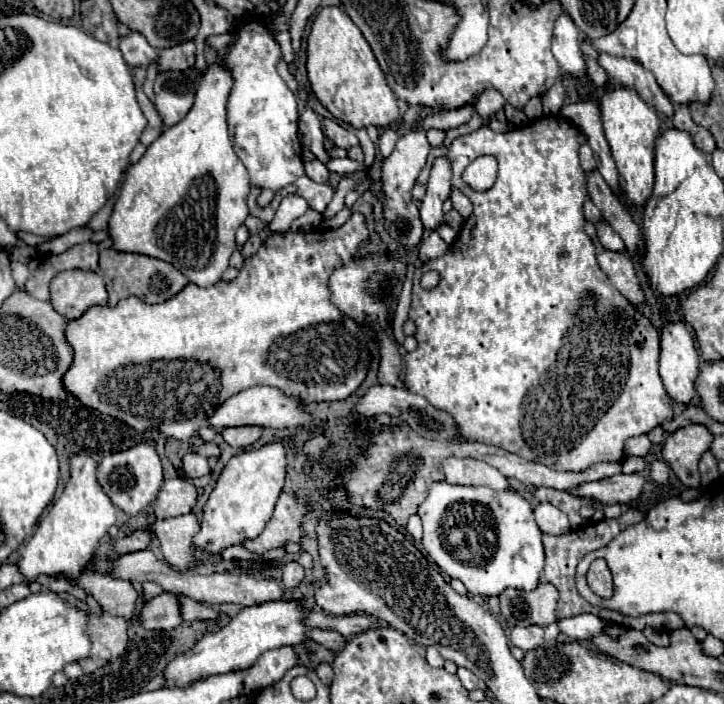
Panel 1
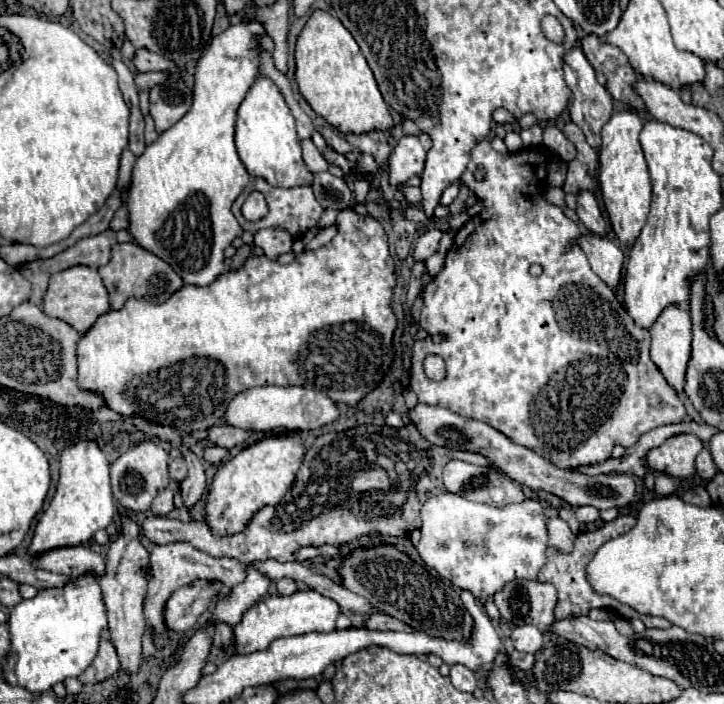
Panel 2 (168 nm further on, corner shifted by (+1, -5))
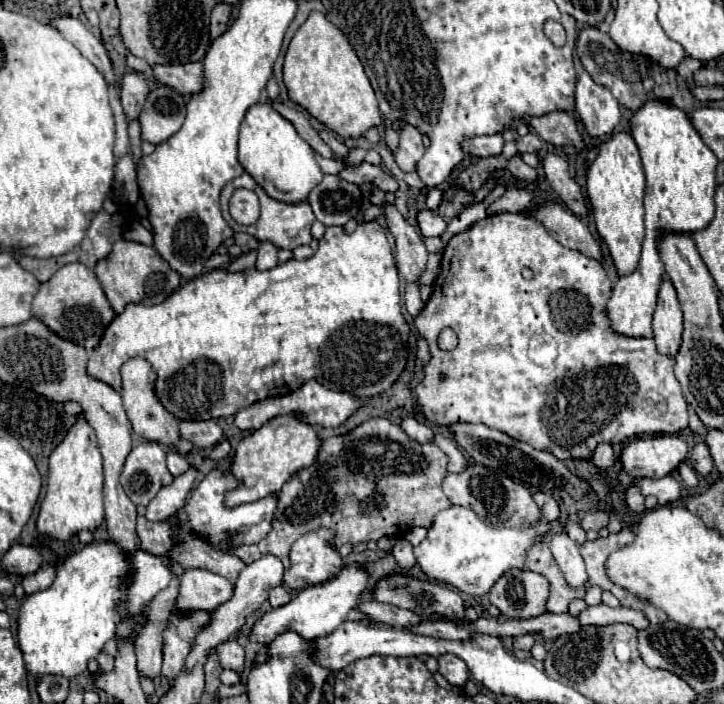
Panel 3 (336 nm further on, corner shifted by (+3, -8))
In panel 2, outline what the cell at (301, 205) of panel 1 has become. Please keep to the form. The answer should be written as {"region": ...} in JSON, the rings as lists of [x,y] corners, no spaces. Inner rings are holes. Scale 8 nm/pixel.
{"region":[[[260,229],[254,235],[254,245],[264,249],[264,255],[272,261],[292,249],[292,239],[284,229]]]}

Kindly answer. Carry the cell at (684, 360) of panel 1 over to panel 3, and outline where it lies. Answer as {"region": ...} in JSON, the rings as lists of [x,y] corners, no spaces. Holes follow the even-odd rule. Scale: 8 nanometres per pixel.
{"region":[[[664,278],[664,288],[660,288],[658,294],[658,308],[654,312],[652,330],[656,350],[674,358],[682,344],[682,310],[676,298],[676,290],[668,278]]]}

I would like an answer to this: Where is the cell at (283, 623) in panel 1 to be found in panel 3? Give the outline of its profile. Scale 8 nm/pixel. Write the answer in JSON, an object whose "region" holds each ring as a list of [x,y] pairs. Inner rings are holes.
{"region":[[[360,564],[344,566],[338,578],[328,580],[328,582],[318,584],[318,586],[306,586],[288,604],[264,612],[252,624],[250,642],[270,644],[276,636],[280,636],[284,632],[296,632],[304,640],[314,640],[316,636],[328,636],[346,620],[346,614],[358,604],[360,594],[366,588],[366,582],[368,582],[368,574]]]}

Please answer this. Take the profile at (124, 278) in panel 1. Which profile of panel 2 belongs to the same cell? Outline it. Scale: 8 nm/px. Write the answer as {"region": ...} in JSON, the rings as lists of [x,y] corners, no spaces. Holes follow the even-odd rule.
{"region":[[[116,243],[112,247],[112,259],[100,267],[102,281],[110,293],[112,309],[122,309],[124,301],[130,297],[146,299],[150,303],[164,303],[174,291],[182,287],[182,279],[166,261],[156,257],[154,253],[142,249],[138,243]]]}

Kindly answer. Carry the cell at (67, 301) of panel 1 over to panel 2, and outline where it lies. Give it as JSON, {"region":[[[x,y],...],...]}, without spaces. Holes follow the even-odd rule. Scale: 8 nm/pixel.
{"region":[[[74,265],[70,269],[64,269],[62,273],[54,273],[50,277],[50,285],[48,285],[48,291],[46,291],[44,301],[42,301],[42,311],[50,317],[66,321],[78,333],[84,335],[96,323],[96,319],[100,315],[110,311],[108,291],[106,291],[96,269],[90,269],[86,265]]]}

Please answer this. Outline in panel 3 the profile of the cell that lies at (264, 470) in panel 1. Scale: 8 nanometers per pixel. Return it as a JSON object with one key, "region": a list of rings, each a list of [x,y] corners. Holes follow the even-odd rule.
{"region":[[[294,414],[288,416],[276,416],[268,424],[264,424],[260,430],[254,430],[250,436],[246,436],[234,454],[230,474],[238,480],[238,486],[226,492],[226,508],[236,508],[240,504],[262,500],[270,494],[280,492],[280,488],[298,474],[298,470],[312,464],[316,458],[320,440],[316,438],[316,432],[312,426],[300,422],[294,418]]]}

